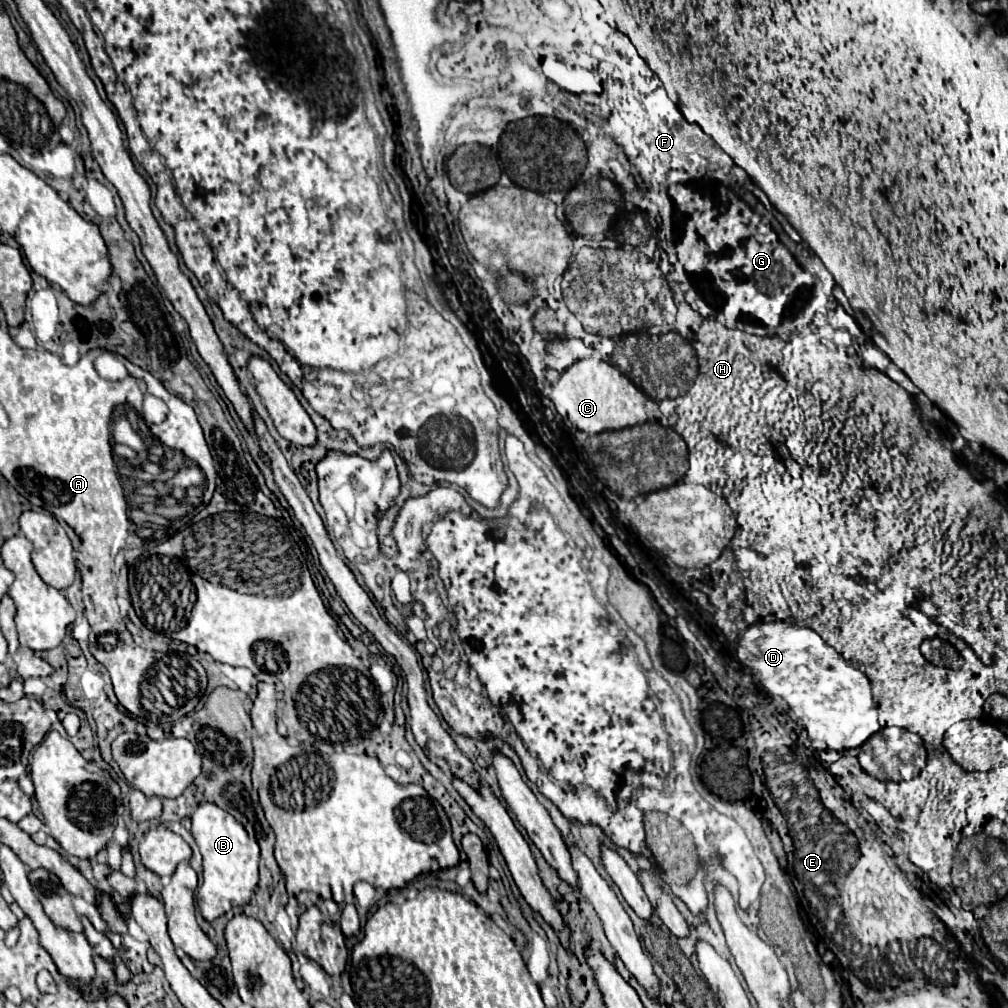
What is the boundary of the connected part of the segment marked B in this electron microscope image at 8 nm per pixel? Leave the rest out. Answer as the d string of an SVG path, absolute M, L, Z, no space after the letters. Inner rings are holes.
M202 803L192 815L192 835L204 857L204 877L198 888L198 907L206 921L228 913L232 907L248 905L254 887L258 885L260 848L257 841L252 841L246 829L224 809Z

